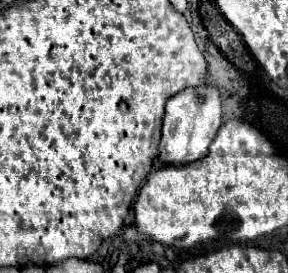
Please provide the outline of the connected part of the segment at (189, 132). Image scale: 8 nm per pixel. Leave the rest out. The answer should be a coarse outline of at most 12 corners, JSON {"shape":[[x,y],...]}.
{"shape":[[212,84],[166,102],[160,160],[204,158],[220,124]]}

